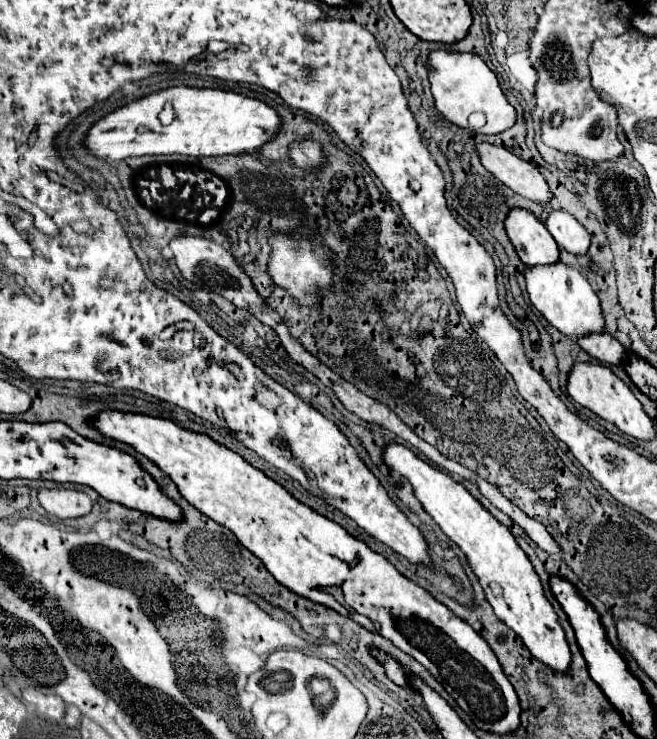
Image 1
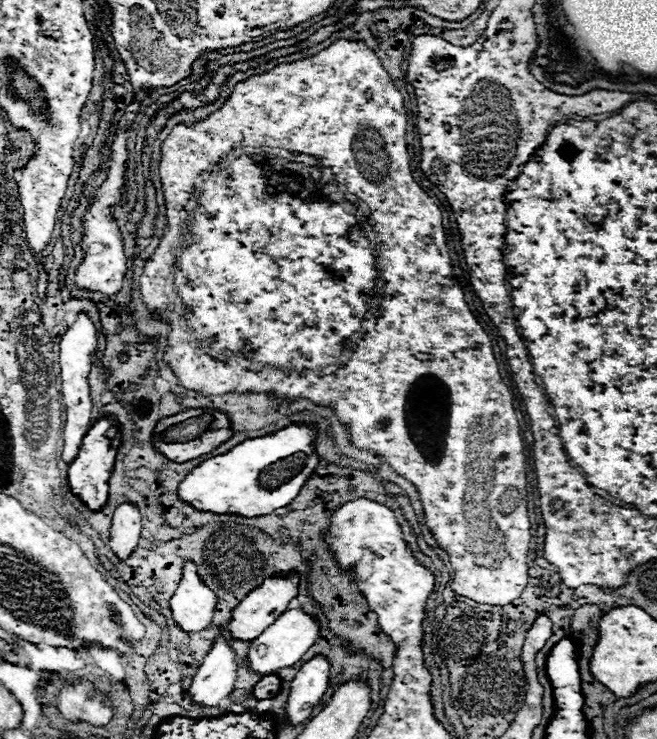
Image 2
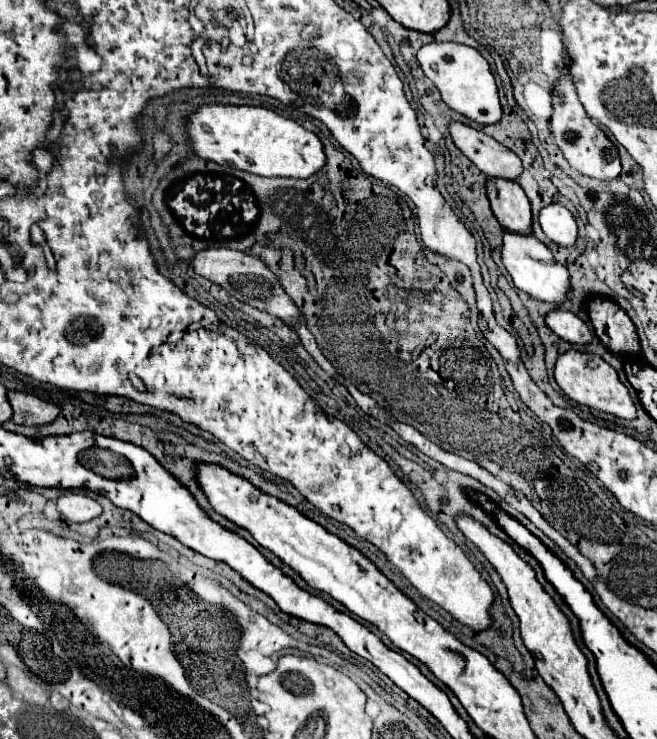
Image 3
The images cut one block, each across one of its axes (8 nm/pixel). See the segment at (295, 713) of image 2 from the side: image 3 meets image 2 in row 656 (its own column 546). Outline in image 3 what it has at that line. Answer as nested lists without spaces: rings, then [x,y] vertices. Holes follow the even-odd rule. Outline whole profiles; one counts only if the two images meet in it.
[[[552,310],[544,316],[546,326],[560,336],[562,340],[570,342],[570,344],[588,344],[592,342],[594,334],[590,332],[588,324],[584,320],[580,320],[576,314],[566,312],[566,310]]]

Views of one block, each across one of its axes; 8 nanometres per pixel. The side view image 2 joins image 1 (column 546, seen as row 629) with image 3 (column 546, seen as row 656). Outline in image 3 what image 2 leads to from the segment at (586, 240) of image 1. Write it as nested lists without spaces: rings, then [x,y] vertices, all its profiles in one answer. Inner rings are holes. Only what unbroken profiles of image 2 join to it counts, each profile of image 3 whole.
[[[548,204],[540,210],[540,226],[544,230],[544,234],[560,244],[560,246],[572,246],[576,242],[578,236],[578,226],[574,216],[562,206],[562,204]]]

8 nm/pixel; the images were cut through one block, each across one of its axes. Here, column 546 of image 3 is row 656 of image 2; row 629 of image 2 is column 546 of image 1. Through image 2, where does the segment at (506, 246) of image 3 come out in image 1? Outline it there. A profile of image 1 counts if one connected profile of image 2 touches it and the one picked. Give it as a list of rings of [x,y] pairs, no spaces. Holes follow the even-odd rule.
[[[552,264],[550,268],[526,268],[526,290],[530,302],[542,312],[542,316],[558,328],[570,340],[580,340],[590,334],[606,332],[600,300],[588,280],[566,264]]]

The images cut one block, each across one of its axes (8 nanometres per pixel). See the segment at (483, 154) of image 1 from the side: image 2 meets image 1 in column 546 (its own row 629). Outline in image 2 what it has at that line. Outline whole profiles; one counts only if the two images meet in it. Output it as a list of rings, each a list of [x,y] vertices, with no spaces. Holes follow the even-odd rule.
[[[192,560],[184,562],[182,580],[170,598],[170,608],[176,624],[186,632],[200,632],[212,626],[216,608],[216,594],[200,580],[198,568]]]

